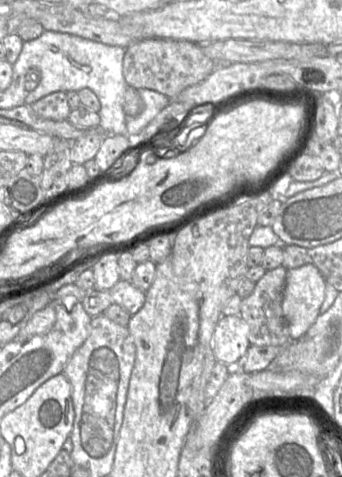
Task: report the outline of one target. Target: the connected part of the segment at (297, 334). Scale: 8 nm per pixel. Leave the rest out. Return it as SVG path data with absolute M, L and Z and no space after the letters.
M313 264L287 270L282 310L288 321L290 341L301 338L320 315L326 285Z

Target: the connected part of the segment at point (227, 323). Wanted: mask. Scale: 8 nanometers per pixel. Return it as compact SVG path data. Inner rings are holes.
M240 315L221 316L212 336L212 351L216 361L235 367L251 346L249 326Z

